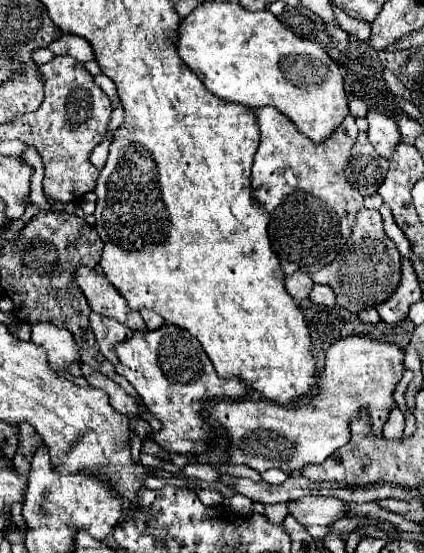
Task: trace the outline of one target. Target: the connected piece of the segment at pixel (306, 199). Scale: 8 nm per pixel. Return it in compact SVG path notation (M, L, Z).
M262 106L254 110L258 128L260 128L260 148L254 156L254 166L252 166L252 188L258 204L262 204L268 214L270 214L270 224L268 224L268 234L272 242L274 254L280 258L280 264L284 268L284 274L290 276L296 270L306 270L308 274L328 266L338 250L346 244L350 236L350 228L354 224L356 212L364 206L362 194L352 188L346 178L344 178L344 168L348 164L350 148L356 142L358 128L354 124L352 116L346 116L342 124L334 130L330 138L326 138L320 144L314 144L308 136L300 134L290 118L280 114L272 106Z

